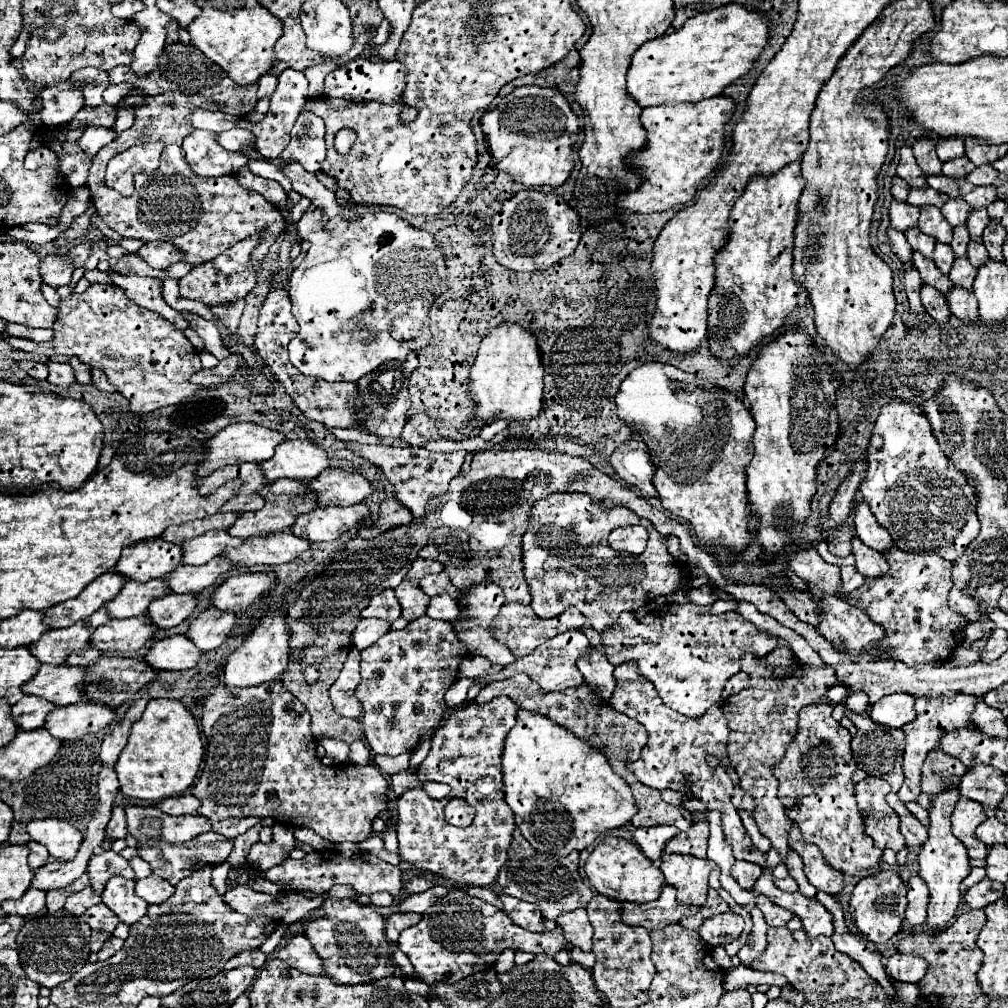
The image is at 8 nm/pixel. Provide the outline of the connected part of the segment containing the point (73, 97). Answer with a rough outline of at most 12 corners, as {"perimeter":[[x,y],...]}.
{"perimeter":[[64,80],[44,88],[36,126],[70,122],[82,108],[78,84]]}

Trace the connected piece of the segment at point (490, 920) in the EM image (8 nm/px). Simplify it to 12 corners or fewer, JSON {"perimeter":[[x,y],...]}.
{"perimeter":[[468,896],[430,906],[398,948],[426,984],[494,968],[506,948],[554,956],[560,928],[524,932]]}

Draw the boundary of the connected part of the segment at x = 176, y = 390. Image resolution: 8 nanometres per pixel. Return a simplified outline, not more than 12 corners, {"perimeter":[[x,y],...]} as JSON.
{"perimeter":[[116,284],[64,298],[54,338],[102,368],[136,414],[202,390],[184,332]]}

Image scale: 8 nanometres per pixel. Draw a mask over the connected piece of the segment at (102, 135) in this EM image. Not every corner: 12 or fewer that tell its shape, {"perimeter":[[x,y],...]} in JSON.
{"perimeter":[[88,126],[80,148],[92,158],[116,138],[112,128]]}

